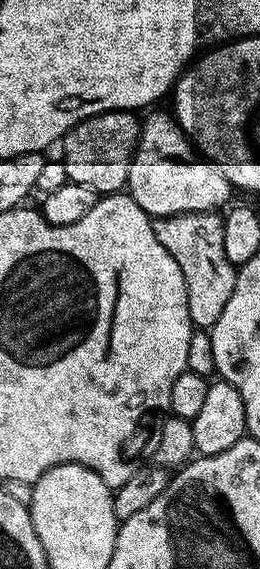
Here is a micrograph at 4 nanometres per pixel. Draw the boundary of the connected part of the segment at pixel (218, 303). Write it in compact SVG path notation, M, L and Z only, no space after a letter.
M182 213L176 217L156 217L153 221L157 240L181 267L185 275L185 291L189 299L189 319L199 331L210 331L221 319L229 295L233 295L233 283L237 266L229 263L225 255L225 227L223 218L214 213Z

